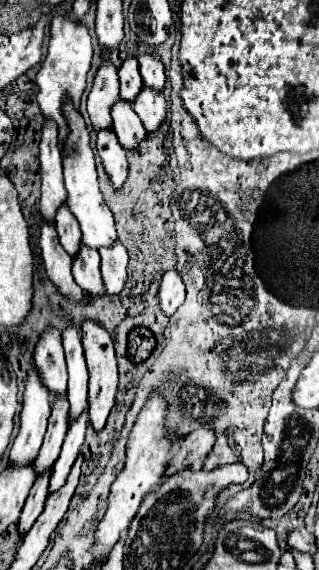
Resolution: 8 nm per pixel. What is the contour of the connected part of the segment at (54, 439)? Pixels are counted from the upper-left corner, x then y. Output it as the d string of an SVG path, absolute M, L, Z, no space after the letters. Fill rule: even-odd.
M66 393L54 397L52 415L50 415L50 421L48 421L48 431L46 431L44 443L40 447L40 453L34 461L34 467L36 467L38 475L44 473L46 469L52 469L54 461L58 459L60 447L62 447L62 441L64 441L66 429L68 429L68 425L66 425L68 413L70 413L70 405L66 405Z

